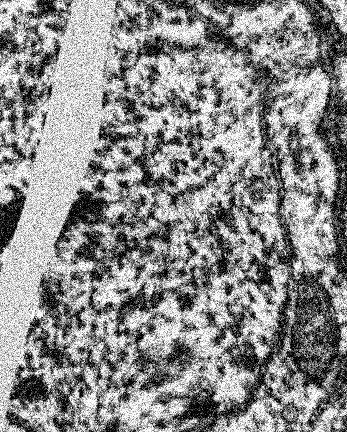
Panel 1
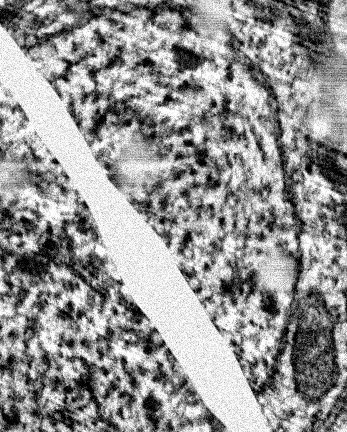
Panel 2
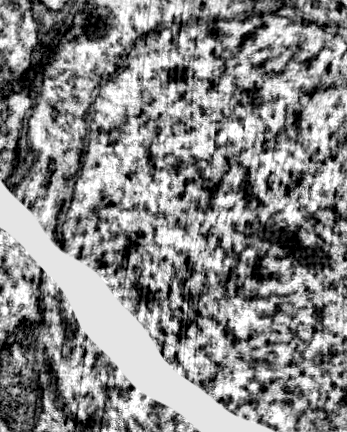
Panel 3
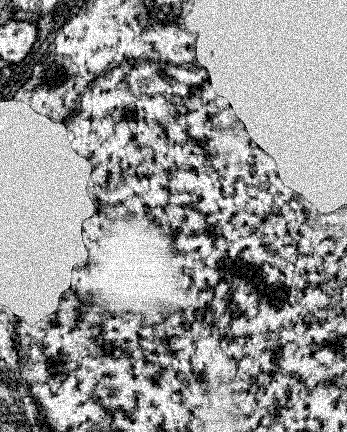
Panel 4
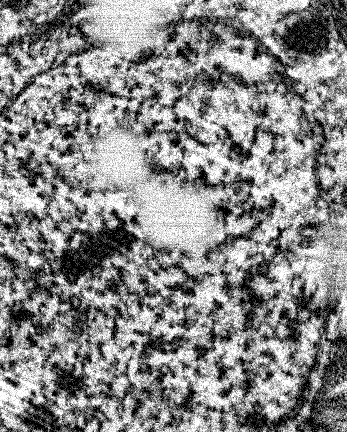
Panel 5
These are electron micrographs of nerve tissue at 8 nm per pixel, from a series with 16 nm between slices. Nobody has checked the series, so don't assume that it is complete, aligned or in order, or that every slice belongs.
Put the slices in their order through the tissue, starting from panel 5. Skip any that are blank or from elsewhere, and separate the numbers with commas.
5, 1, 4, 3, 2

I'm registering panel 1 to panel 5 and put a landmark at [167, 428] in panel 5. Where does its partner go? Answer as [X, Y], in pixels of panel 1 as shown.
[143, 392]

